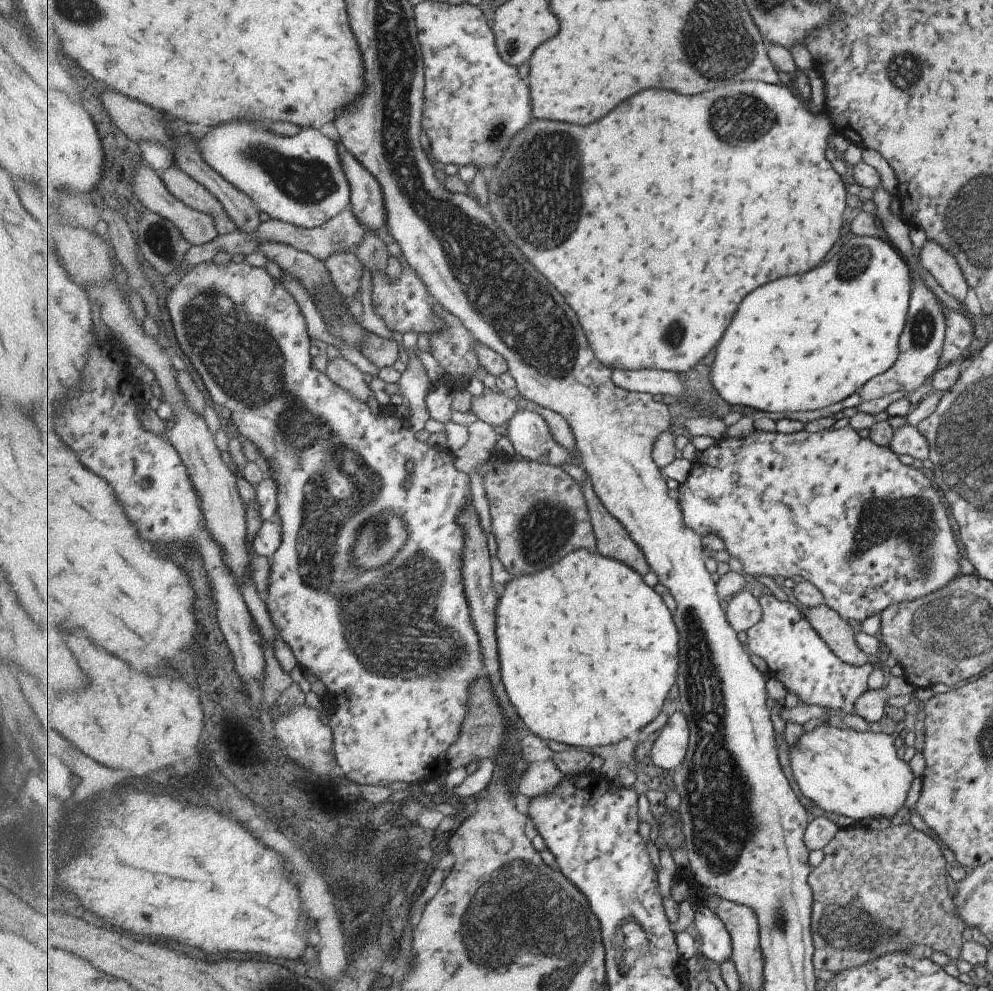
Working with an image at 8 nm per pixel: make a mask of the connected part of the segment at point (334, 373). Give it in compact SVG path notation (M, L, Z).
M338 356L328 365L327 373L339 387L348 389L359 401L370 402L374 398L374 390L366 382L366 376L360 368L356 368L352 362Z

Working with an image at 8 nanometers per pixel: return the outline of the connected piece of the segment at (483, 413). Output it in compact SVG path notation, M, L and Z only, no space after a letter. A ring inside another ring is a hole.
M485 394L474 396L472 407L474 414L484 422L499 428L508 428L510 422L522 410L523 402L516 394Z

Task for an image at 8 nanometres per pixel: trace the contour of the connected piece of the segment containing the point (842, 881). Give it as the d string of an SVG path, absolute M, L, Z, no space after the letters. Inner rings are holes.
M886 823L884 825L875 825L871 829L861 826L860 828L850 827L838 830L835 832L834 838L825 846L824 852L825 859L822 860L818 867L814 868L813 874L809 878L809 883L813 889L812 931L814 948L816 949L814 951L814 968L819 971L830 970L830 972L839 973L846 969L862 966L896 951L904 953L909 949L912 950L913 946L922 944L930 946L934 952L944 953L952 961L952 964L955 964L961 958L961 948L965 943L962 932L964 932L966 926L965 922L958 916L958 908L953 904L954 896L948 891L946 871L949 867L946 865L946 858L935 840L922 831L914 830L910 825L901 826Z

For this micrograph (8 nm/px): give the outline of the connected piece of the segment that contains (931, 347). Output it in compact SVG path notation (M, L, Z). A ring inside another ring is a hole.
M913 279L909 300L909 309L905 327L899 338L899 355L886 372L871 378L859 391L861 402L882 398L898 390L915 392L918 386L922 386L938 368L939 358L943 351L945 341L947 318L943 311L943 304L924 282Z

